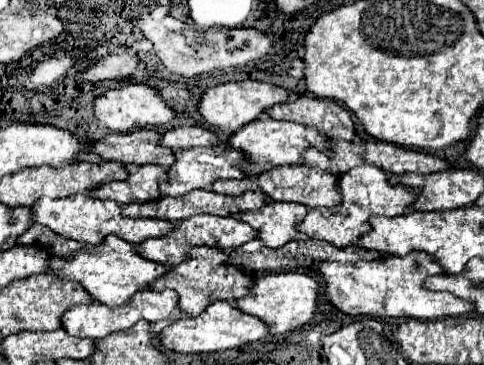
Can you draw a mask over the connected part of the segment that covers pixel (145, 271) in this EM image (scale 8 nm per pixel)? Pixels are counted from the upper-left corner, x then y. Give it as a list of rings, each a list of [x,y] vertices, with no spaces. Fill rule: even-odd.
[[[114,235],[106,237],[102,245],[92,249],[92,253],[90,253],[90,249],[86,249],[86,251],[78,251],[74,257],[72,255],[70,257],[54,255],[50,261],[50,269],[64,281],[76,279],[78,283],[82,283],[82,287],[86,287],[86,291],[96,301],[106,303],[110,307],[124,305],[126,301],[130,301],[130,297],[134,297],[134,293],[152,285],[156,279],[160,279],[168,271],[166,265],[146,261],[132,243],[122,241],[120,237],[114,237]]]

